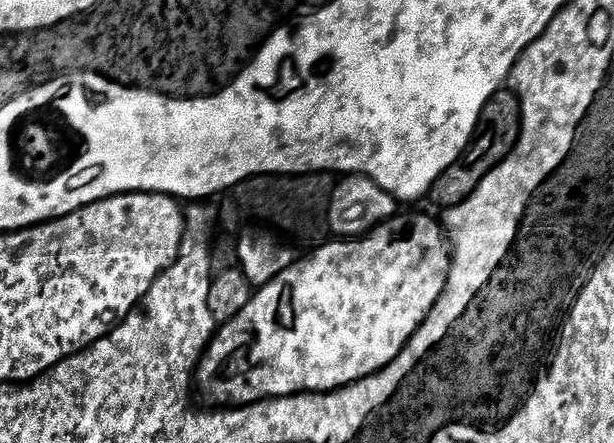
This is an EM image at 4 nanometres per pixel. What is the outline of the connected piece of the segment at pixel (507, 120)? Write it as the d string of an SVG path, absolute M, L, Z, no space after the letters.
M510 89L497 91L484 105L482 115L478 118L478 128L475 129L474 138L471 139L466 152L435 181L428 196L429 202L434 202L436 206L442 207L441 209L449 209L463 203L478 188L482 178L510 154L521 128L522 110L518 104L518 96Z

